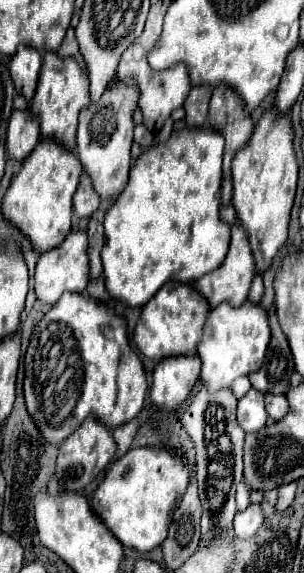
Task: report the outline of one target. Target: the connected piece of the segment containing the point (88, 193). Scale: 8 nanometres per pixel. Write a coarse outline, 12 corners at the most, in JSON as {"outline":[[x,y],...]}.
{"outline":[[83,173],[73,195],[77,219],[91,217],[101,197]]}

